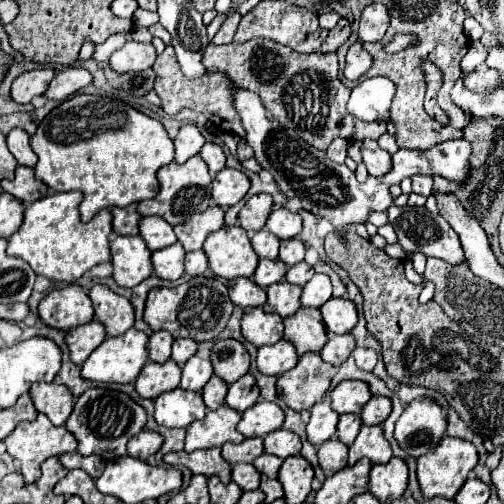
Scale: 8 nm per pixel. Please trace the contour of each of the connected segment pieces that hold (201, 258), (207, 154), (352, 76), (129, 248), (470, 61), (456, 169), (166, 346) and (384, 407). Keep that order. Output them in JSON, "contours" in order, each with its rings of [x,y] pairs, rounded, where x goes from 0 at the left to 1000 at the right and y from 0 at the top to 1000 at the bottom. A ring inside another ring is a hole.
{"contours":[[[[385,496],[369,504],[369,544],[377,548],[397,548],[413,532],[413,512],[405,496]]],[[[409,282],[409,286],[401,290],[397,310],[401,310],[401,317],[413,325],[413,337],[417,337],[421,349],[425,349],[429,341],[437,341],[437,337],[444,333],[444,325],[448,325],[448,310],[444,310],[440,294],[437,294],[433,286],[421,286],[421,282]]],[[[702,87],[687,109],[685,153],[698,161],[708,159],[734,137],[738,123],[736,109],[714,87]]],[[[230,468],[218,480],[222,496],[222,524],[226,524],[226,556],[246,571],[266,571],[282,556],[290,556],[302,544],[302,500],[290,492],[290,480],[282,468]]],[[[933,83],[929,107],[917,119],[917,135],[921,135],[921,143],[929,143],[929,135],[948,135],[960,119],[964,119],[960,87],[956,83]]],[[[921,274],[865,286],[861,345],[901,361],[921,361],[929,353],[929,306],[933,306],[933,282],[925,282]]],[[[317,655],[317,659],[302,663],[298,667],[298,679],[294,679],[294,687],[298,687],[294,706],[298,706],[298,714],[302,718],[329,718],[329,714],[337,714],[341,679],[345,679],[345,671],[329,655]]],[[[738,786],[734,798],[722,806],[714,829],[722,841],[742,845],[742,841],[758,841],[778,817],[778,794],[766,786]]]]}

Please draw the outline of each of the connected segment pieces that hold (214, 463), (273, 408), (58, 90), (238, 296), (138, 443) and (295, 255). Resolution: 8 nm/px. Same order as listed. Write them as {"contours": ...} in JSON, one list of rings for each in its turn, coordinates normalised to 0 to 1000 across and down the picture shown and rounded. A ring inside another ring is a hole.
{"contours":[[[[413,889],[413,893],[389,893],[389,897],[337,897],[325,905],[325,917],[337,925],[369,925],[381,933],[381,940],[405,940],[405,944],[437,944],[437,952],[448,960],[460,952],[456,937],[460,925],[440,909],[437,889]]],[[[516,794],[500,810],[480,817],[480,833],[472,841],[472,857],[484,869],[508,869],[508,865],[528,865],[532,857],[544,857],[560,845],[563,837],[563,817],[552,802]]],[[[139,131],[139,135],[127,135],[127,139],[111,143],[111,151],[99,163],[87,190],[103,194],[103,198],[131,198],[135,190],[163,179],[175,167],[183,167],[183,147],[171,135]]],[[[472,552],[456,567],[456,595],[476,611],[504,611],[524,607],[528,599],[528,575],[516,571],[496,552]]],[[[282,853],[254,877],[254,905],[274,913],[294,913],[302,901],[310,901],[325,881],[325,869],[313,857]]],[[[575,472],[575,476],[556,480],[556,508],[552,512],[567,528],[583,528],[583,524],[599,520],[603,504],[607,504],[607,488],[591,472]]]]}

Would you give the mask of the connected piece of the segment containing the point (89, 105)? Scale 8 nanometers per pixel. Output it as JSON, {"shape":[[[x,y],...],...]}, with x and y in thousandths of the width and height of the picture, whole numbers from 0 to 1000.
{"shape":[[[167,187],[123,202],[79,242],[63,274],[63,298],[75,310],[75,325],[67,329],[75,357],[83,357],[111,381],[159,377],[167,385],[155,413],[159,433],[167,440],[175,440],[202,413],[254,409],[262,401],[306,393],[313,385],[313,357],[310,357],[313,333],[345,317],[345,286],[333,274],[321,242],[258,214],[234,194],[167,190]]]}

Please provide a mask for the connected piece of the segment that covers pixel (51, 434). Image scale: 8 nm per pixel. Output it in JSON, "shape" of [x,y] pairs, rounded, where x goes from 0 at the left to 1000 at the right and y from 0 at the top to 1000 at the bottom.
{"shape":[[[75,821],[71,833],[63,837],[44,837],[28,849],[28,857],[8,873],[8,881],[16,885],[16,901],[36,913],[40,921],[40,937],[48,940],[52,960],[75,952],[79,944],[79,921],[99,909],[99,905],[123,905],[131,897],[151,897],[155,877],[147,873],[147,861],[135,857],[127,845],[107,845],[91,821]]]}

